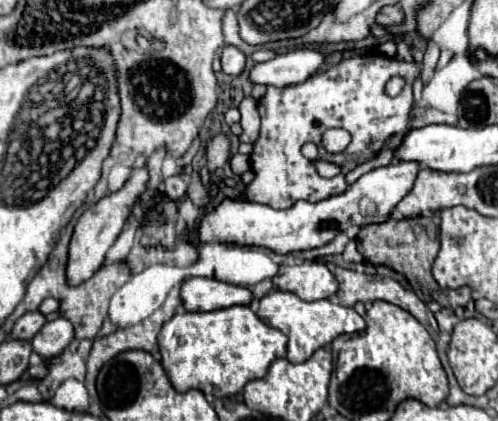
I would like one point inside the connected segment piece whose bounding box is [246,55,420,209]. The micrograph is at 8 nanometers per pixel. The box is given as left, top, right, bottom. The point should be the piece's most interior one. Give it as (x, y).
(350, 95)

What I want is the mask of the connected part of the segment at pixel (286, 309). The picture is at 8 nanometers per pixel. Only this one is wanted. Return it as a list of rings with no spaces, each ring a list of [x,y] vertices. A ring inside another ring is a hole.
[[[272,289],[268,295],[260,299],[258,317],[266,325],[280,329],[288,337],[288,361],[290,363],[306,361],[316,349],[330,345],[332,339],[336,339],[342,333],[356,333],[356,331],[366,329],[366,321],[352,307],[340,305],[337,293],[332,297],[308,303],[308,301],[302,301],[294,293]]]

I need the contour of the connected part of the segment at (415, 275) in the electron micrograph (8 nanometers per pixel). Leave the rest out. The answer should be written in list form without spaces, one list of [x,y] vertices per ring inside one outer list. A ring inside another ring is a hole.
[[[414,217],[414,219],[400,219],[400,221],[388,219],[384,223],[366,225],[358,233],[358,247],[366,261],[370,261],[372,265],[392,267],[396,273],[402,273],[408,279],[410,287],[424,301],[434,301],[440,297],[440,287],[432,277],[432,263],[434,263],[434,257],[438,255],[440,241],[428,237],[424,223],[426,219]]]

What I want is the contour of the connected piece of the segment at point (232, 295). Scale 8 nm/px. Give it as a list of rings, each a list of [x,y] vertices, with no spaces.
[[[192,277],[184,281],[180,295],[186,311],[216,311],[232,305],[250,305],[254,299],[248,287],[206,277]]]

